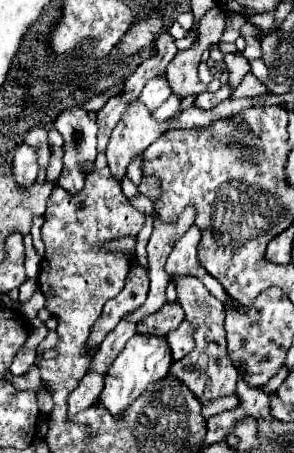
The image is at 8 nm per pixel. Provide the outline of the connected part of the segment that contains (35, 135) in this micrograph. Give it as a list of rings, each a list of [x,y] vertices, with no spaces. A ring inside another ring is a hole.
[[[34,127],[34,129],[30,129],[30,131],[24,135],[24,143],[26,143],[26,145],[30,145],[30,147],[36,151],[40,171],[42,171],[42,173],[46,173],[46,169],[48,169],[48,165],[50,165],[52,151],[50,151],[48,137],[46,137],[44,127]]]

